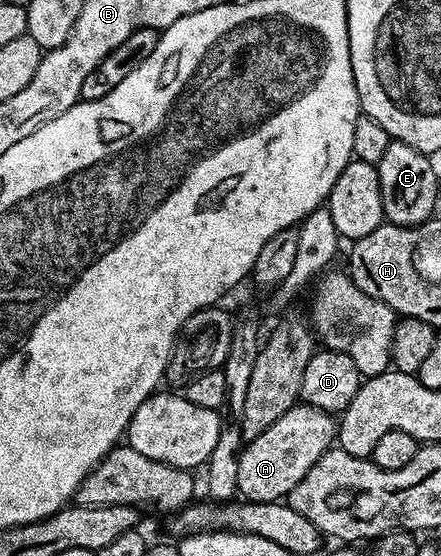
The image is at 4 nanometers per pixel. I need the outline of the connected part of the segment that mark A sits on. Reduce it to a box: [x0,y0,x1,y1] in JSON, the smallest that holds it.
[237,402,338,503]

